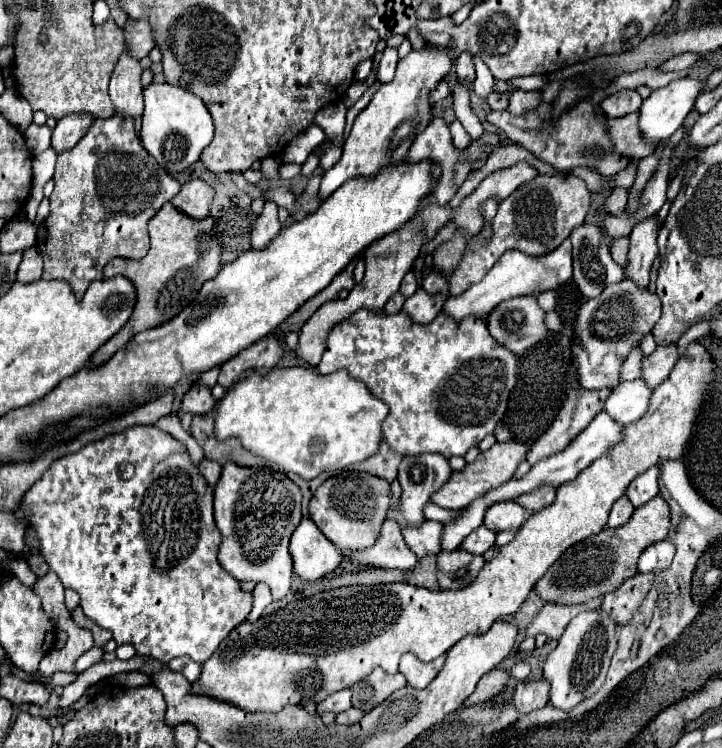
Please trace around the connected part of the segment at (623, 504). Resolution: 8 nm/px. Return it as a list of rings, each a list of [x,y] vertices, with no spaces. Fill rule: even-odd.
[[[626,496],[618,498],[618,500],[616,500],[616,504],[612,506],[612,512],[610,512],[608,526],[610,526],[610,528],[624,526],[624,524],[630,520],[632,512],[634,512],[634,506],[632,506],[632,502],[630,502]]]

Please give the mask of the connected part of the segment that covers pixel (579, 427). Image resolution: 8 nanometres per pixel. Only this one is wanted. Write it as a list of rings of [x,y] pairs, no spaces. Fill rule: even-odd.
[[[576,390],[570,392],[566,404],[558,412],[554,424],[536,440],[528,452],[528,464],[534,466],[538,460],[562,452],[580,434],[590,420],[602,410],[602,402],[608,398],[610,390]]]

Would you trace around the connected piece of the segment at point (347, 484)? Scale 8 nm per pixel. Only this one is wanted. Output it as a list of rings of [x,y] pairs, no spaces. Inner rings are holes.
[[[340,472],[328,478],[310,500],[310,518],[342,552],[368,550],[380,536],[390,510],[390,484],[368,472]]]

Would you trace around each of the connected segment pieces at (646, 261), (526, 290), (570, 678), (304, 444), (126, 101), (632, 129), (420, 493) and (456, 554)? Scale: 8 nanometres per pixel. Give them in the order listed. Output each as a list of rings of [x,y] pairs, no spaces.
[[[648,216],[640,220],[630,232],[630,252],[628,266],[624,270],[626,278],[632,278],[638,286],[648,286],[648,270],[658,256],[658,216]]]
[[[564,240],[556,250],[544,254],[544,256],[528,256],[520,250],[508,250],[500,256],[500,260],[492,266],[492,270],[484,276],[484,280],[472,284],[466,292],[458,296],[448,296],[444,302],[442,312],[450,316],[454,322],[460,322],[468,316],[476,316],[480,320],[488,318],[488,312],[496,308],[496,304],[516,298],[516,296],[528,296],[528,294],[540,294],[546,290],[554,290],[562,284],[566,284],[572,278],[572,244],[570,240]]]
[[[598,610],[582,612],[566,626],[566,632],[558,640],[558,646],[544,664],[544,676],[550,684],[552,708],[570,712],[576,704],[580,704],[586,698],[592,698],[602,688],[610,666],[610,658],[616,650],[616,634],[616,624],[606,616],[600,616]]]
[[[310,366],[272,368],[266,374],[244,372],[236,384],[216,404],[214,436],[216,440],[236,438],[242,448],[254,456],[268,460],[272,466],[284,472],[294,472],[304,480],[312,480],[326,470],[342,470],[348,464],[362,462],[372,456],[382,440],[380,424],[388,414],[388,406],[376,396],[368,394],[368,388],[348,376],[348,372],[334,372],[328,376],[318,374]]]
[[[124,50],[110,80],[110,98],[114,104],[114,112],[122,118],[136,120],[144,112],[140,74],[142,68],[138,60],[128,56],[128,52]]]
[[[632,112],[628,116],[620,116],[620,118],[606,118],[606,130],[608,136],[614,142],[614,152],[626,158],[644,158],[650,152],[654,152],[658,142],[652,144],[644,144],[640,140],[638,134],[638,112]]]
[[[422,454],[422,456],[402,458],[400,468],[398,468],[398,480],[400,480],[400,486],[402,486],[402,496],[400,496],[398,508],[392,514],[392,520],[396,520],[400,528],[420,526],[426,520],[424,518],[424,506],[430,502],[432,494],[448,482],[450,474],[452,474],[452,470],[448,466],[448,460],[440,454]]]
[[[464,550],[440,552],[438,554],[438,582],[444,590],[458,590],[472,584],[478,576],[480,568],[484,568],[486,560],[482,556],[474,556]]]

